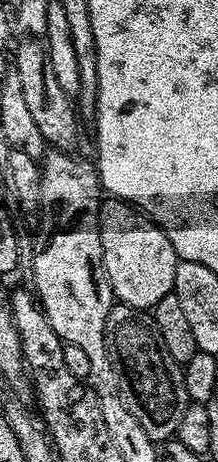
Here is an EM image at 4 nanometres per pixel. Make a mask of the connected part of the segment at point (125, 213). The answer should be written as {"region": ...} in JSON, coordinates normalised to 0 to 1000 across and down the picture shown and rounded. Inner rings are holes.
{"region":[[[482,433],[459,448],[459,515],[514,641],[546,658],[688,673],[743,639],[794,632],[817,571],[798,535],[729,487],[679,476],[638,452],[578,435]]]}

